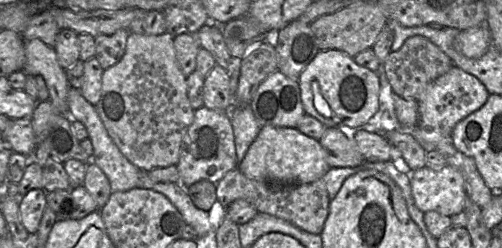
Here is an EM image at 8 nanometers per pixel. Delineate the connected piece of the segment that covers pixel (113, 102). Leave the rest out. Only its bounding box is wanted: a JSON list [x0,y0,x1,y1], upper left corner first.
[95,32,195,172]

